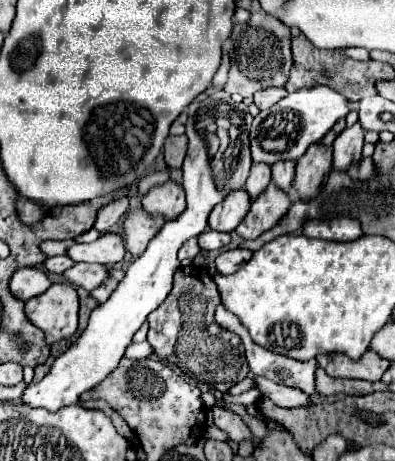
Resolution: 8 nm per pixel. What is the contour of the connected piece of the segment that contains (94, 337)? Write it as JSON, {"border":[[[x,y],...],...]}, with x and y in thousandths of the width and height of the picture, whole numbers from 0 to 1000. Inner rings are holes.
{"border":[[[489,223],[478,228],[478,262],[468,267],[468,293],[478,297],[478,328],[473,328],[473,341],[463,354],[463,410],[468,410],[468,427],[473,427],[473,453],[443,479],[423,479],[408,492],[408,501],[387,514],[387,523],[377,523],[367,549],[327,575],[327,584],[316,588],[316,601],[301,610],[301,618],[281,636],[276,653],[266,653],[261,662],[246,662],[230,675],[225,701],[210,714],[210,722],[200,727],[200,735],[190,740],[190,748],[180,748],[159,770],[149,770],[139,779],[129,805],[99,831],[78,831],[63,844],[58,874],[78,879],[78,883],[109,883],[124,892],[144,892],[159,879],[195,874],[205,852],[235,844],[276,809],[286,809],[296,787],[316,770],[316,757],[327,753],[337,727],[367,701],[372,683],[382,675],[392,675],[428,640],[433,618],[438,618],[438,597],[458,579],[458,570],[448,562],[448,540],[463,531],[463,523],[499,514],[504,505],[514,505],[524,497],[524,471],[529,471],[534,453],[554,436],[565,436],[580,414],[610,410],[620,401],[620,393],[630,384],[630,367],[635,367],[635,328],[630,328],[625,289],[610,289],[615,328],[605,336],[610,349],[600,349],[610,358],[595,358],[595,375],[590,375],[585,393],[570,397],[565,406],[554,406],[539,388],[534,341],[524,332],[524,306],[514,293],[504,293],[494,284]]]}

